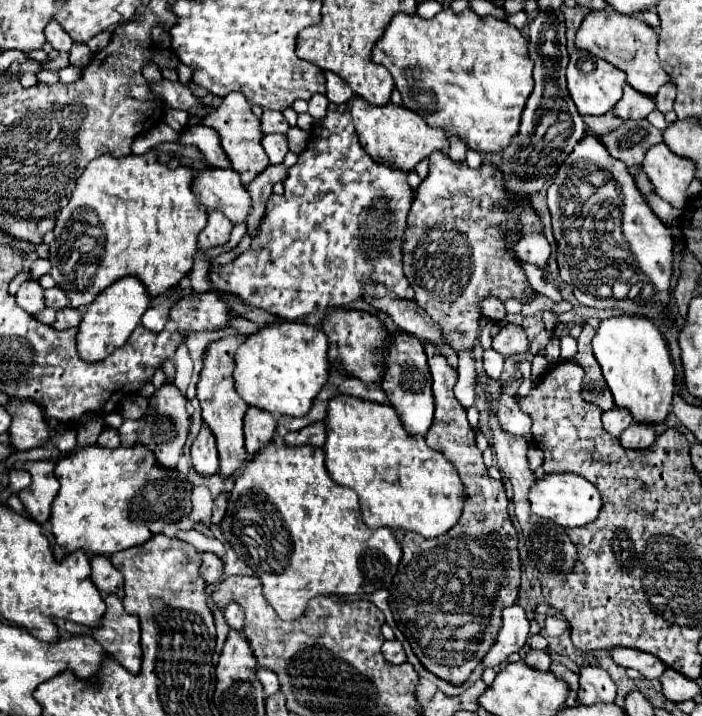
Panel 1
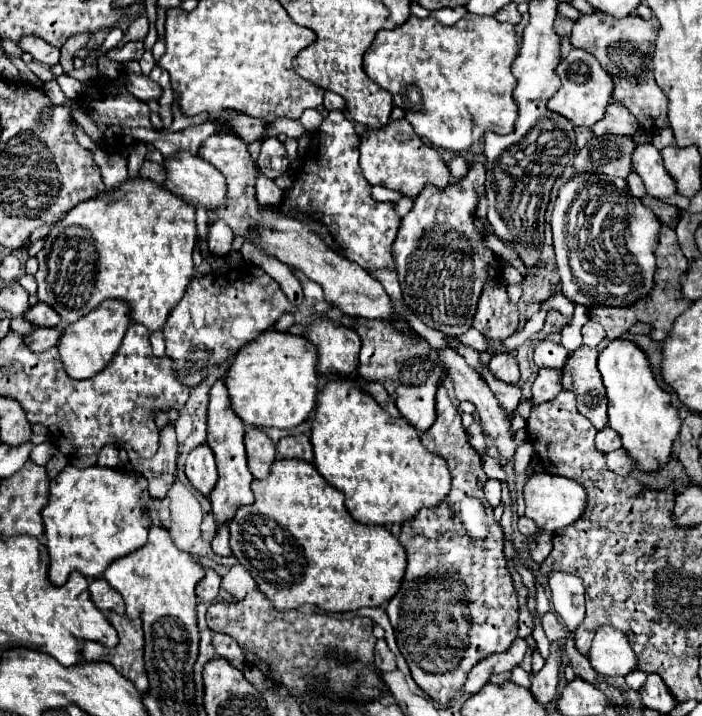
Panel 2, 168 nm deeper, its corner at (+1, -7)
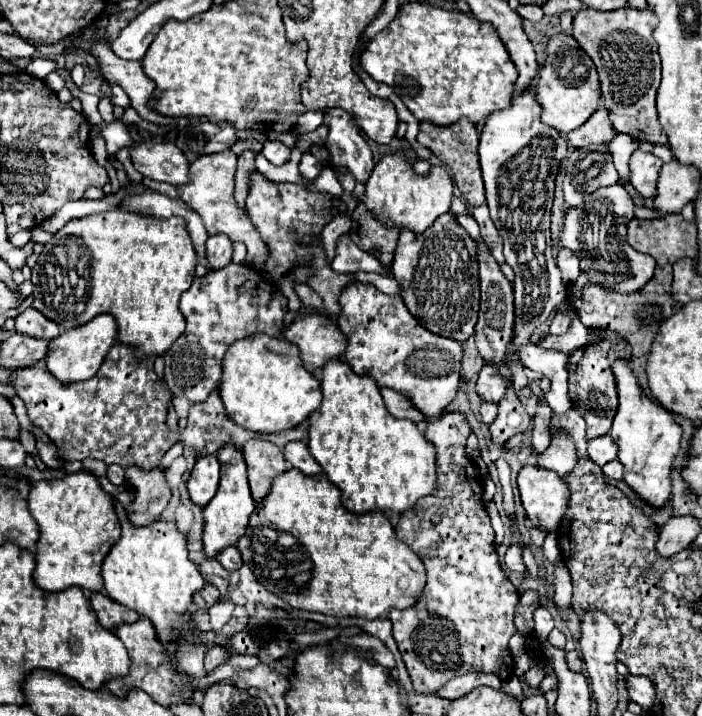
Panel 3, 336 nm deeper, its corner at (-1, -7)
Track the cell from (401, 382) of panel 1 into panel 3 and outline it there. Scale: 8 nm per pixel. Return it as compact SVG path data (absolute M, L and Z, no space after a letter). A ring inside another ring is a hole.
M355 282L343 292L339 328L349 340L345 360L355 374L371 376L377 386L393 388L415 404L427 420L441 416L447 404L455 398L461 380L461 342L437 336L425 330L405 308L401 296L387 296L371 284Z

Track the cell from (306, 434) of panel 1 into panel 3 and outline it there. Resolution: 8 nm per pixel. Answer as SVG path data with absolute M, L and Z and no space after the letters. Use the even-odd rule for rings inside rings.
M299 440L287 442L285 448L283 448L283 456L285 456L285 460L287 460L291 466L299 468L299 470L305 472L305 474L319 474L319 472L321 472L319 464L317 464L315 458L311 456L311 452L309 452L309 448L307 448L305 442L299 442Z

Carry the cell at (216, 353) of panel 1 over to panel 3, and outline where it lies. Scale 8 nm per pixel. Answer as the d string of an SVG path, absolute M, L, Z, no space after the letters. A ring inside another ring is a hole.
M229 442L217 452L217 458L221 464L219 490L217 490L217 496L211 498L211 502L203 508L203 514L205 514L203 548L205 548L207 556L217 556L223 548L237 544L239 536L243 536L243 532L245 532L251 512L255 510L255 500L253 500L249 484L247 484L247 466L243 460L243 452L233 442Z

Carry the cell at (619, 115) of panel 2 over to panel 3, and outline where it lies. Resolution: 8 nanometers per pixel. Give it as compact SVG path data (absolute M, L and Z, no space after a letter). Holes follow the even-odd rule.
M601 106L595 116L591 116L591 120L587 120L587 124L583 124L583 128L577 128L575 132L567 134L567 140L575 146L575 148L585 148L591 144L603 144L613 140L617 134L617 130L613 128L611 120L609 120L609 112Z

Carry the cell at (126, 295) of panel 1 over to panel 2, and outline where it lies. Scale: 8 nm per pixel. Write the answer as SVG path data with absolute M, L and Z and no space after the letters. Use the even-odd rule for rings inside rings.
M105 300L97 306L97 310L89 312L75 324L69 324L65 332L61 334L61 340L57 342L59 356L61 356L67 376L81 380L81 378L91 378L97 372L101 372L109 364L113 354L117 352L129 324L131 324L131 318L127 314L127 306L121 300Z

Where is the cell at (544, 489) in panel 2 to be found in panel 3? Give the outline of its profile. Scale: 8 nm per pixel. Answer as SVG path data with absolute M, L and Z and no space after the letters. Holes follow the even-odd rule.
M525 466L517 476L517 486L523 508L533 526L541 526L545 532L555 532L571 498L567 482L557 472Z

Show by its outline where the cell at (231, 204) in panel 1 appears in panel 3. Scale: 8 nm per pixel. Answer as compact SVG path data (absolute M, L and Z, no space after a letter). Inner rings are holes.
M135 142L129 152L135 168L155 182L185 186L191 180L189 160L173 142Z

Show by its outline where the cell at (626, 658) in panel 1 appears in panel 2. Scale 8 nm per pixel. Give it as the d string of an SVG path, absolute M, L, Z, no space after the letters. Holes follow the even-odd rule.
M607 624L597 628L587 658L601 676L625 676L637 670L637 656L633 654L627 636Z

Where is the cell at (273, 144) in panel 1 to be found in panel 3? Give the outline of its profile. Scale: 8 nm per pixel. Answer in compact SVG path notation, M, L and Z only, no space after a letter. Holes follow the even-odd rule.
M267 140L263 144L263 150L261 152L275 166L283 166L289 160L289 156L291 156L291 148L287 148L285 144L281 144L277 140Z

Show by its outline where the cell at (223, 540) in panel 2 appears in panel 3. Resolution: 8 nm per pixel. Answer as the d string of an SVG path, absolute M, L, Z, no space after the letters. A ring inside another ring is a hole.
M227 546L221 550L221 554L217 554L217 560L227 568L227 570L237 570L243 562L241 562L241 554L235 546Z

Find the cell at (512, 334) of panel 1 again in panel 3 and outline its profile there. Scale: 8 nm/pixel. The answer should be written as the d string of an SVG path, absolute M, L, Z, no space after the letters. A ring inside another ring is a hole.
M483 364L475 390L477 390L477 394L483 400L501 402L503 396L505 396L505 392L507 392L507 386L509 386L507 382L509 380L499 374L499 366L495 366L495 364Z

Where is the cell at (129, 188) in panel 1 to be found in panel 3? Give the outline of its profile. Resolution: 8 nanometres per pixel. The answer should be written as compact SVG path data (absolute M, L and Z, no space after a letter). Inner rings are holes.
M113 208L97 216L83 216L65 224L57 234L55 244L45 244L39 262L33 268L33 308L55 320L63 328L75 328L101 312L115 316L119 326L119 342L135 344L139 356L159 356L183 334L185 320L179 312L179 298L191 286L195 276L197 256L181 216L157 218L123 208Z

